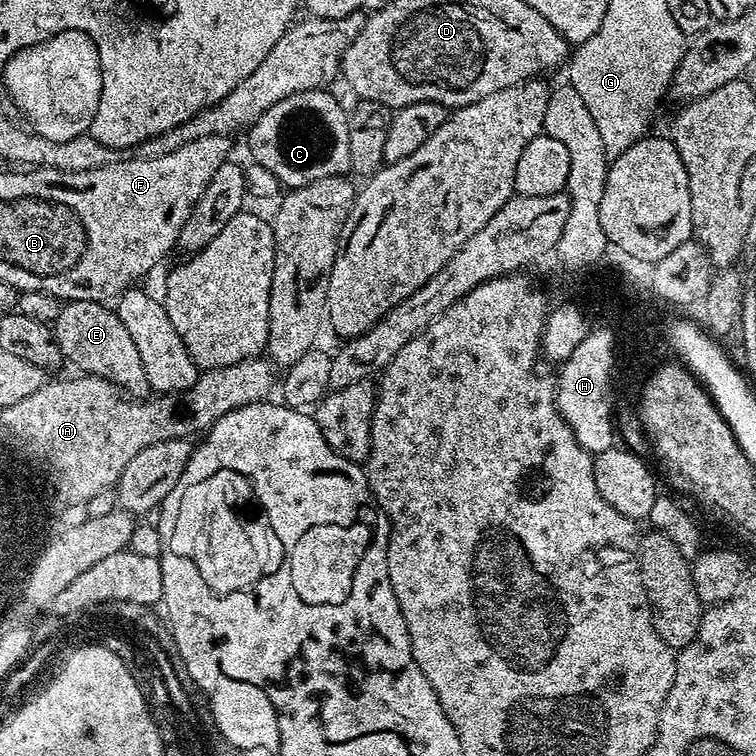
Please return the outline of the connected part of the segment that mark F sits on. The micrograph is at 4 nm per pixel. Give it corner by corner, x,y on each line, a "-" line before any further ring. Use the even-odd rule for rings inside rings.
227,136
198,138
194,142
186,142
182,146
178,146
178,150
167,152
161,156
146,156
135,158
136,160
120,158
114,164
103,164
98,170
82,170
81,172
63,172
58,170
58,184
74,184
74,190
76,190
74,192
74,200
90,200
90,214
86,214
86,216
90,216
90,220
92,220
92,246
104,246
104,258
92,258
92,286
88,286
88,297
84,299
86,302
115,301
127,288
133,287
137,282
140,282
140,279
155,264
160,264
167,258
168,251
173,251
176,248
176,239
182,230
182,226
186,226
186,218
190,218
198,198
202,198
202,190
206,190
210,178
214,178
214,170
218,170
218,166
222,166
229,159
228,151
232,148
232,142

